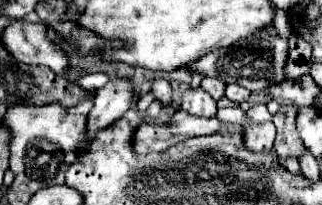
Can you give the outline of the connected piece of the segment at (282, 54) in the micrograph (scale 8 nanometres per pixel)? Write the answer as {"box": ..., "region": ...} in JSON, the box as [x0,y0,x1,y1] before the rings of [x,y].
{"box":[190,27,288,91],"region":[[[272,27],[260,29],[252,33],[248,39],[242,39],[240,43],[224,49],[216,49],[196,63],[190,65],[190,71],[200,71],[204,77],[216,77],[224,83],[236,83],[250,91],[262,91],[274,83],[280,83],[284,79],[282,67],[288,55],[288,41],[280,39]]]}

